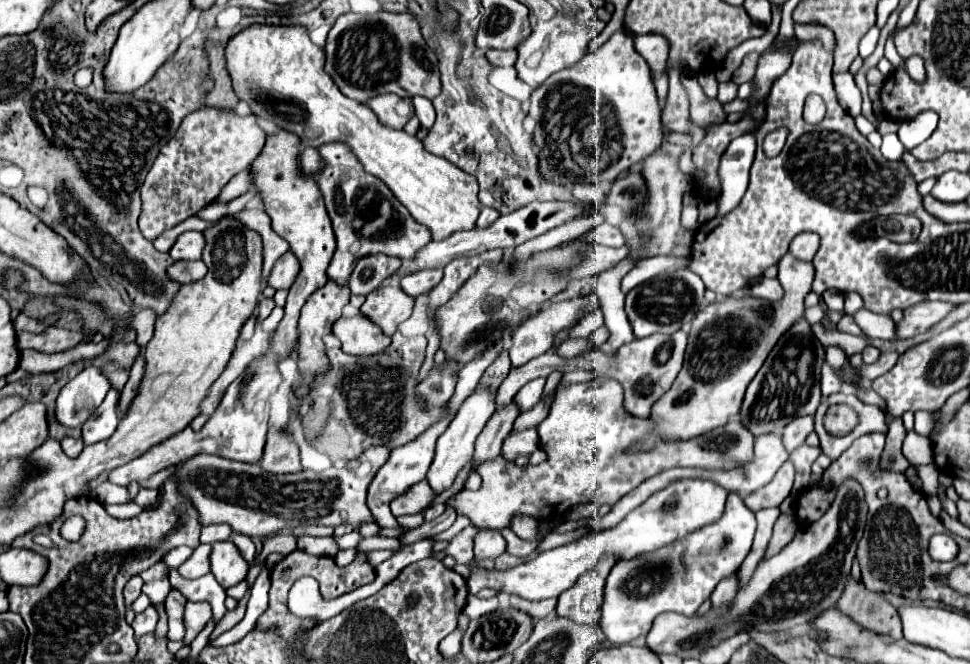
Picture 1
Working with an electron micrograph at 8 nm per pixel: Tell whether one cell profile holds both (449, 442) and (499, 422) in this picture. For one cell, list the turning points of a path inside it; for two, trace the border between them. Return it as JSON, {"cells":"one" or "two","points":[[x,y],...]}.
{"cells":"two","points":[[473,459],[475,440],[479,437],[480,431],[486,426],[486,423],[495,413],[496,409]]}

